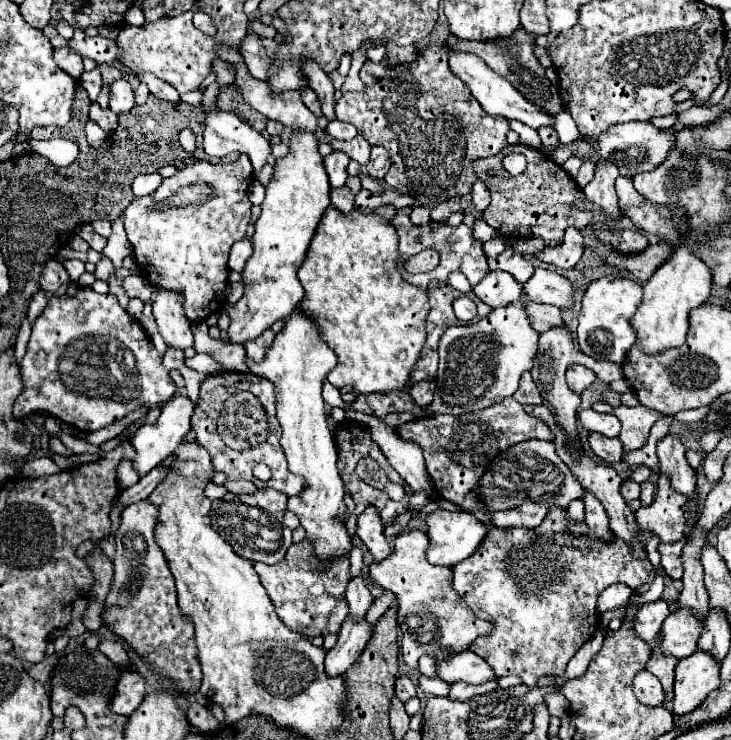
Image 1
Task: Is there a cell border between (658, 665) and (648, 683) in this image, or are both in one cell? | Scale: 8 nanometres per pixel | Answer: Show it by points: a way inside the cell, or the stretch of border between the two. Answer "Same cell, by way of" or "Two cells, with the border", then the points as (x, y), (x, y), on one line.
Two cells, with the border (645, 669), (648, 670), (648, 672), (652, 672), (654, 676), (657, 676), (658, 680), (660, 680), (660, 682), (662, 683), (665, 696), (663, 705)

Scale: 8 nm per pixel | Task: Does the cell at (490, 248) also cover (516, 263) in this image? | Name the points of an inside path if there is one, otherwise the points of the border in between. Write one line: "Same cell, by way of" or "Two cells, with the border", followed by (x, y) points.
Two cells, with the border (487, 259), (497, 258), (498, 256), (500, 256), (500, 254), (502, 254), (505, 248), (505, 244), (502, 240), (502, 237)

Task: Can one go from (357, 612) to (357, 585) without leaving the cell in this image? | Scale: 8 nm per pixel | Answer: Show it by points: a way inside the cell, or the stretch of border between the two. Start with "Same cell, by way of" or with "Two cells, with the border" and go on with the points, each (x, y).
Same cell, by way of (363, 603)

